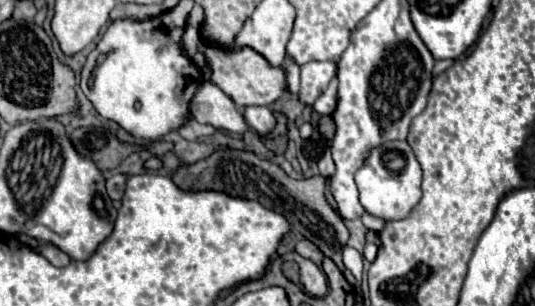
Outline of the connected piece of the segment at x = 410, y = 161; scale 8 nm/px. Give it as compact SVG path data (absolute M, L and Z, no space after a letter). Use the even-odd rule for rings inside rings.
M392 142L386 148L376 148L364 162L364 166L356 172L356 184L360 192L360 204L364 210L380 218L384 222L390 220L402 220L402 216L408 216L410 210L418 204L422 192L420 192L420 182L422 182L422 170L412 154L408 142Z

